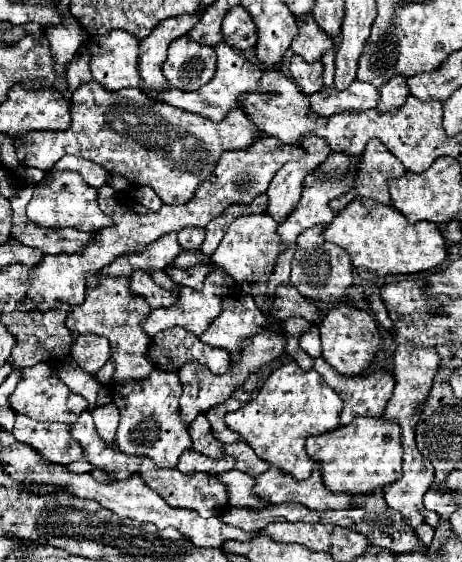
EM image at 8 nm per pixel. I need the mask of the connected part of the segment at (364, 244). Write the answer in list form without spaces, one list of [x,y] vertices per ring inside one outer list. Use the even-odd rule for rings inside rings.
[[[370,198],[352,200],[344,212],[338,212],[336,218],[324,228],[322,238],[344,248],[354,268],[366,272],[366,278],[370,272],[378,276],[424,272],[442,264],[446,258],[446,244],[436,224],[410,224],[392,206],[380,206]]]

